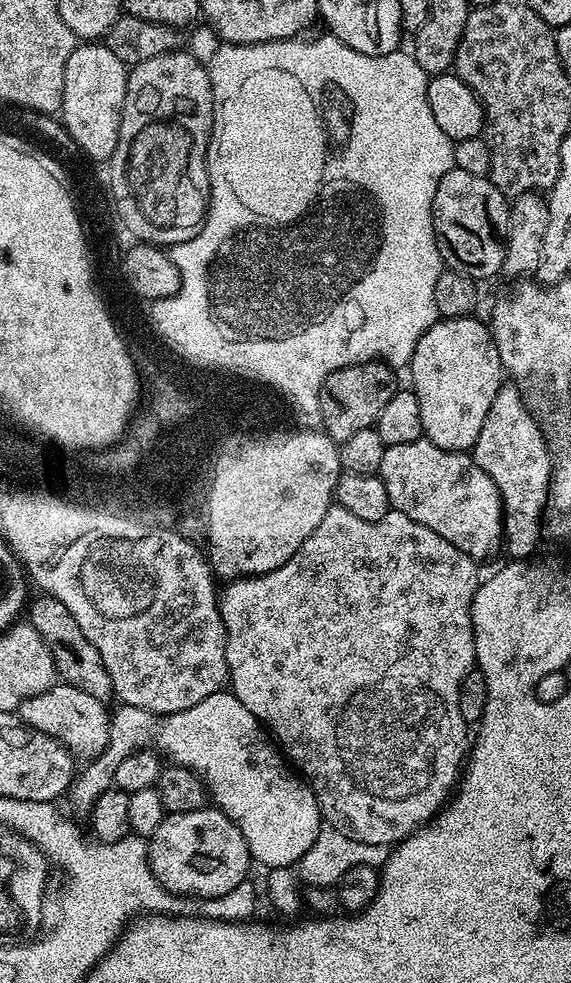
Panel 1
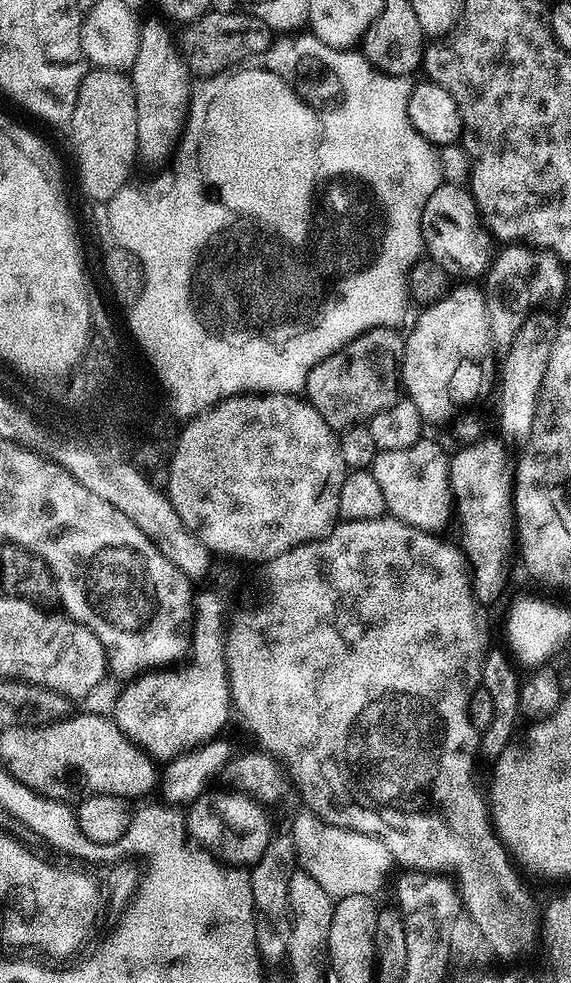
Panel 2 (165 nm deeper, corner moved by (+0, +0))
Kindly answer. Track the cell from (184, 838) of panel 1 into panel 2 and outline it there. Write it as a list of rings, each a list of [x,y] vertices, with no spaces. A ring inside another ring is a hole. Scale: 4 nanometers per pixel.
[[[205,791],[204,795],[187,805],[184,817],[185,829],[199,847],[209,851],[217,860],[229,866],[251,866],[266,854],[266,846],[272,840],[274,829],[264,813],[265,805],[245,796],[243,792]]]

